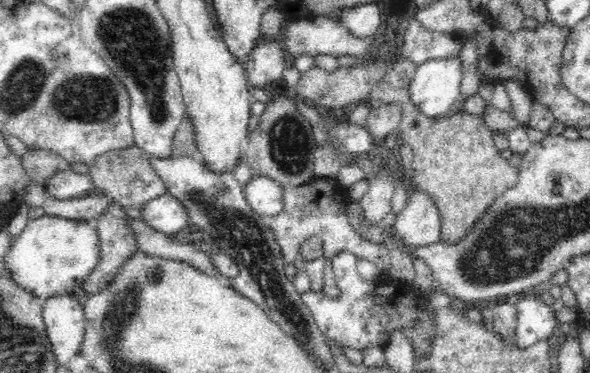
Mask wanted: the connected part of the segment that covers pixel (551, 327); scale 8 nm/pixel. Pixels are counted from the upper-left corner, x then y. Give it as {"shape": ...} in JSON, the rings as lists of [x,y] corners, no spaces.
{"shape":[[[534,292],[523,294],[517,308],[516,342],[519,349],[528,349],[543,340],[553,340],[555,327],[560,326],[554,309],[535,299]]]}

